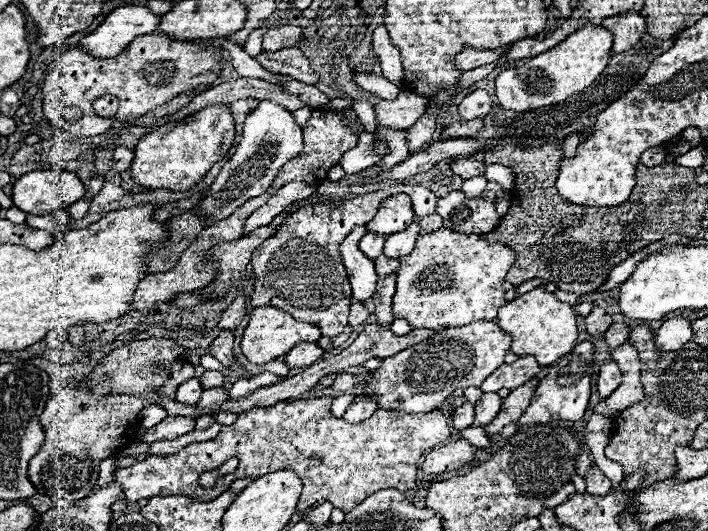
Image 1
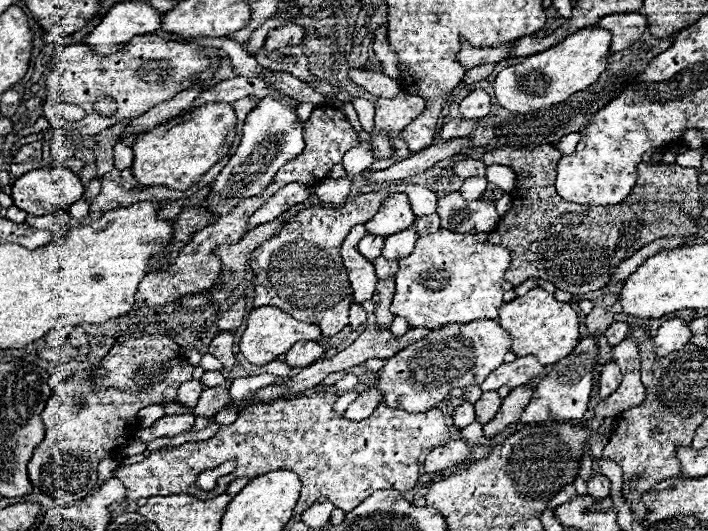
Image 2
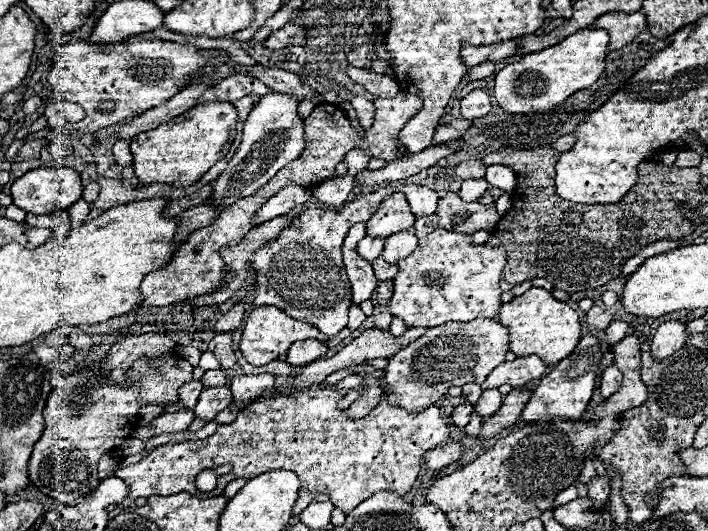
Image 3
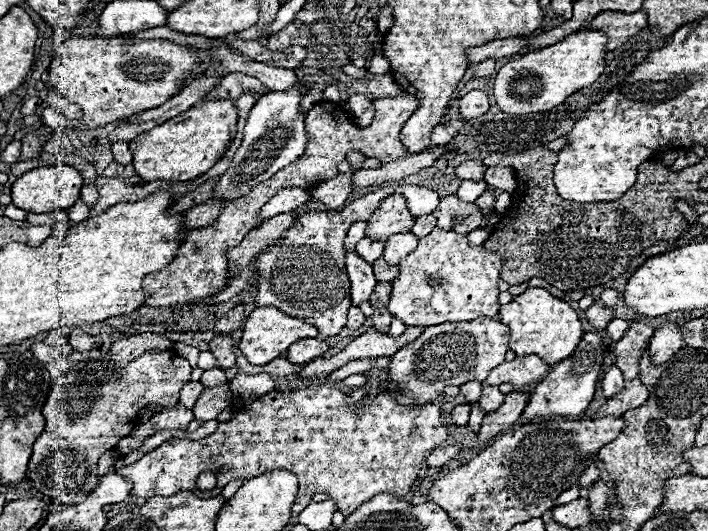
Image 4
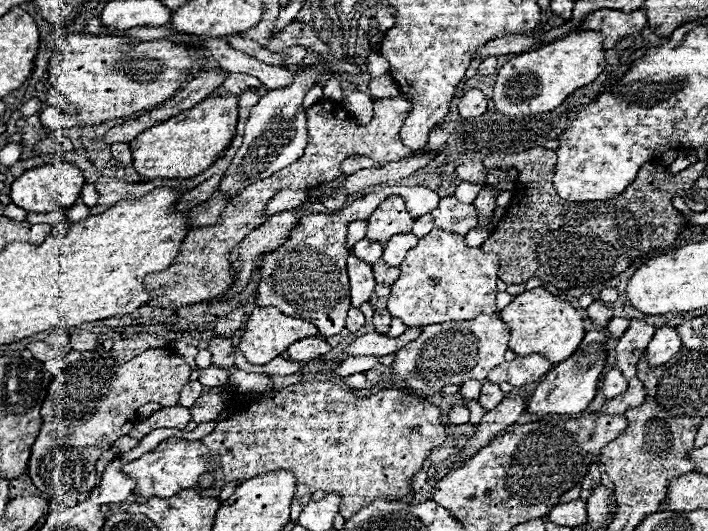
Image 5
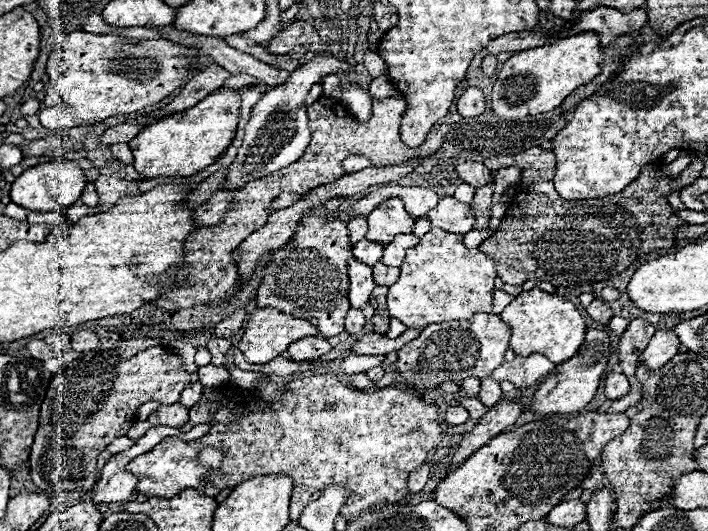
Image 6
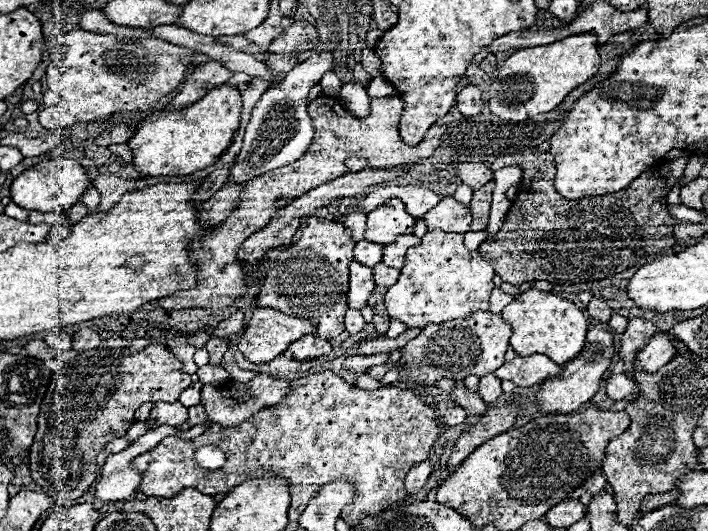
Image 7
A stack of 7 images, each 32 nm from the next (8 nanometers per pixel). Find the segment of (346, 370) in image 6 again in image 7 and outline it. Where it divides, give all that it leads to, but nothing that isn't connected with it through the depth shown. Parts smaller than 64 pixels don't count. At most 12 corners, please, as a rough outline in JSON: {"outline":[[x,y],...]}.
{"outline":[[388,354],[348,356],[342,370],[358,374],[384,364]]}

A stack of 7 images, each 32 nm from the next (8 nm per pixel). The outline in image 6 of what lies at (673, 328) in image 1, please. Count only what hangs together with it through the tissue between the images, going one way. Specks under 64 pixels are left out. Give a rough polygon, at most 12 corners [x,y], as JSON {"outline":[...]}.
{"outline":[[672,328],[656,330],[640,360],[658,370],[678,354]]}

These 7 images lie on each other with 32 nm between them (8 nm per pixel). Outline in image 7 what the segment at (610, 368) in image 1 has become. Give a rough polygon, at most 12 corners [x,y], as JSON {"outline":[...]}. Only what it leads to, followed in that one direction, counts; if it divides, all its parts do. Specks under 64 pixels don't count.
{"outline":[[612,374],[606,382],[610,400],[626,398],[634,384],[626,374]]}

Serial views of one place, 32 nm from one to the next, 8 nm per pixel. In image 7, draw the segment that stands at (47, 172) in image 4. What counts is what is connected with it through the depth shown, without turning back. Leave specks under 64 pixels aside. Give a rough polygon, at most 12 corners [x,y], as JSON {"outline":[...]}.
{"outline":[[68,158],[46,160],[14,178],[12,202],[64,212],[90,186]]}

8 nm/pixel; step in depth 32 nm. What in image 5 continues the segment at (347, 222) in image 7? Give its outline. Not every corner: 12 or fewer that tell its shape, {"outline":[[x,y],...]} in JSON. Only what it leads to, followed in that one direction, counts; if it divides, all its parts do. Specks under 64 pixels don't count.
{"outline":[[356,220],[348,226],[348,250],[366,238],[366,220]]}

